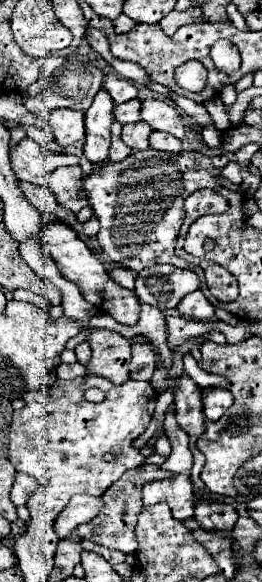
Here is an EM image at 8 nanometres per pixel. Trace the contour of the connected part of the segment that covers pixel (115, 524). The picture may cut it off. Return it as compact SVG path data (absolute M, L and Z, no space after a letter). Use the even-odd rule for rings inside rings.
M140 465L140 467L134 467L134 469L128 469L104 495L102 495L102 501L104 501L104 507L98 511L98 515L88 521L88 523L82 523L76 533L80 539L88 539L88 541L94 541L98 545L104 545L104 547L110 547L110 549L118 549L118 551L124 551L124 553L134 553L138 549L138 541L136 541L136 535L134 535L134 527L136 527L136 511L140 509L132 509L132 505L142 505L142 487L144 483L148 481L154 481L154 479L166 479L168 475L172 475L170 471L162 471L160 467L156 465Z

